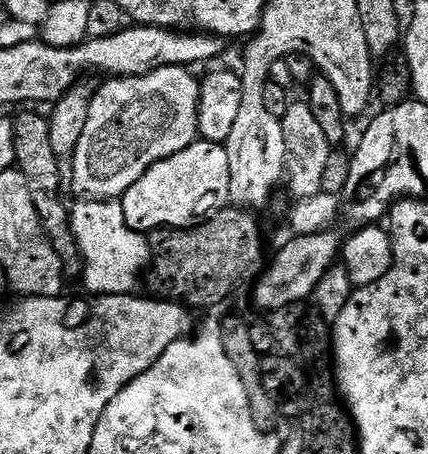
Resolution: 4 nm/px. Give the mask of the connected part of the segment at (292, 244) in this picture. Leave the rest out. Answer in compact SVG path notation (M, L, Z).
M335 230L295 236L275 256L275 261L264 267L261 275L254 281L255 304L267 312L278 308L287 308L298 300L303 300L314 293L315 288L325 278L329 268L336 267L338 256L343 246L343 238Z

